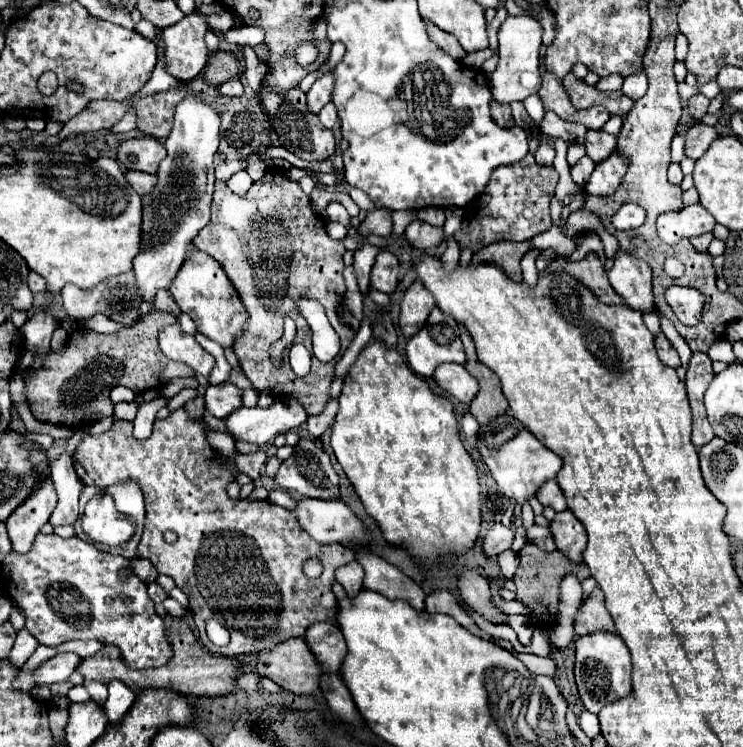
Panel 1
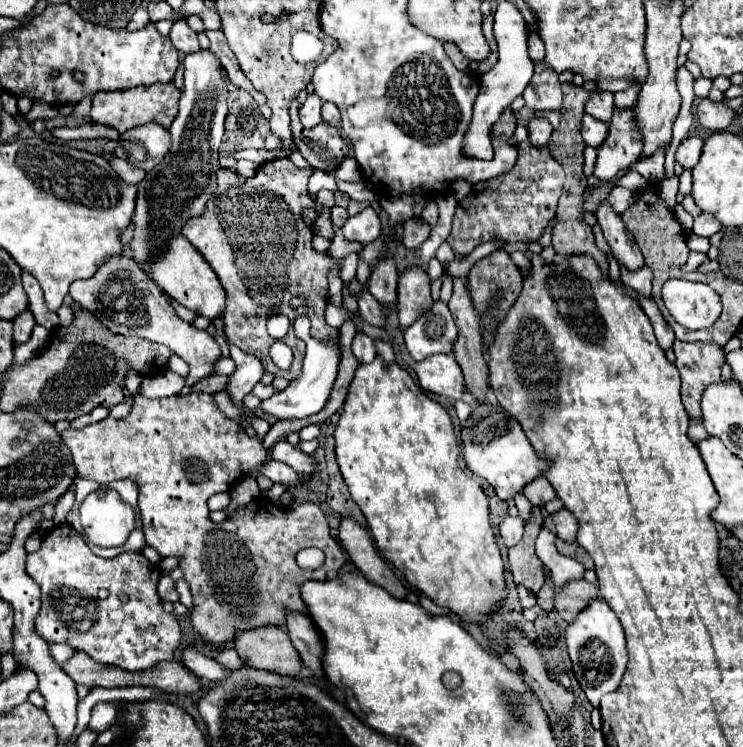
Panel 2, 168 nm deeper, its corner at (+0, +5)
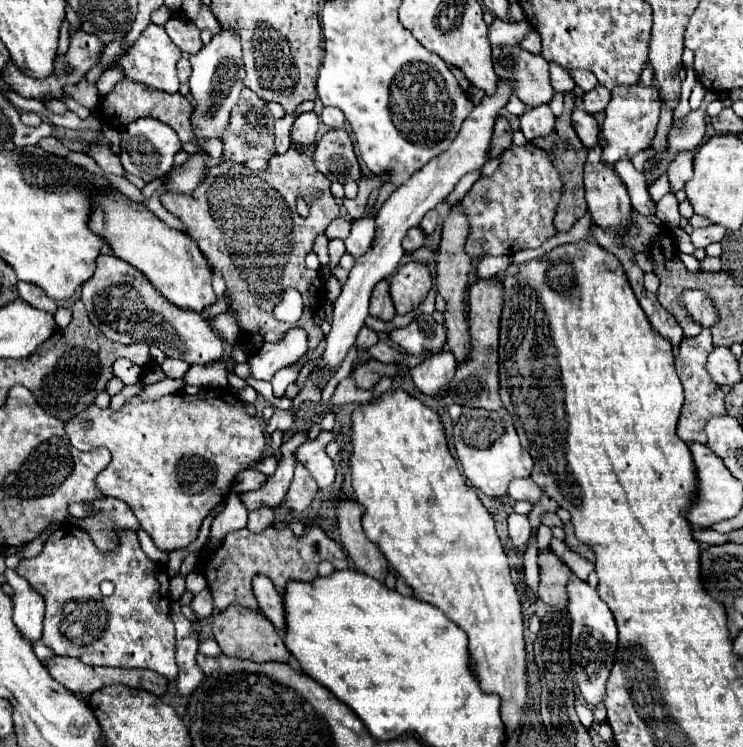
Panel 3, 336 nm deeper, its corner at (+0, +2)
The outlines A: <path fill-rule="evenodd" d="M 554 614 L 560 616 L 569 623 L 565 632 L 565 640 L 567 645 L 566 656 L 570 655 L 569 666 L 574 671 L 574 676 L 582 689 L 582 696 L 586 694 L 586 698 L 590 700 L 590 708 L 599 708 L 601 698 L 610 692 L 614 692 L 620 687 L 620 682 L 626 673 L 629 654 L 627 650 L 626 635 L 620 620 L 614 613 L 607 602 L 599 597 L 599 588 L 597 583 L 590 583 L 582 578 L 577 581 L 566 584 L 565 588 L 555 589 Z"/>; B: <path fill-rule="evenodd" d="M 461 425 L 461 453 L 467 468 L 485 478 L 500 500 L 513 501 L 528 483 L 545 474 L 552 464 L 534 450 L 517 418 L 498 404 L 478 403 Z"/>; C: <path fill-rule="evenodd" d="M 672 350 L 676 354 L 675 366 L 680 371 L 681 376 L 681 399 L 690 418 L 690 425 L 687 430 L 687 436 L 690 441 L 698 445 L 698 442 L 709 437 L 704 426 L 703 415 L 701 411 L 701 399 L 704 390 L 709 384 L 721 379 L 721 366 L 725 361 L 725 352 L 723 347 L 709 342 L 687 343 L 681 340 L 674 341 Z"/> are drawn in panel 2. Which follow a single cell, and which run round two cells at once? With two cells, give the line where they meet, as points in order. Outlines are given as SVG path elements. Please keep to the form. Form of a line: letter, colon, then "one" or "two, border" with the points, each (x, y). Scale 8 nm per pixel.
A: two, border (598, 597), (594, 598), (569, 623)
B: one
C: one

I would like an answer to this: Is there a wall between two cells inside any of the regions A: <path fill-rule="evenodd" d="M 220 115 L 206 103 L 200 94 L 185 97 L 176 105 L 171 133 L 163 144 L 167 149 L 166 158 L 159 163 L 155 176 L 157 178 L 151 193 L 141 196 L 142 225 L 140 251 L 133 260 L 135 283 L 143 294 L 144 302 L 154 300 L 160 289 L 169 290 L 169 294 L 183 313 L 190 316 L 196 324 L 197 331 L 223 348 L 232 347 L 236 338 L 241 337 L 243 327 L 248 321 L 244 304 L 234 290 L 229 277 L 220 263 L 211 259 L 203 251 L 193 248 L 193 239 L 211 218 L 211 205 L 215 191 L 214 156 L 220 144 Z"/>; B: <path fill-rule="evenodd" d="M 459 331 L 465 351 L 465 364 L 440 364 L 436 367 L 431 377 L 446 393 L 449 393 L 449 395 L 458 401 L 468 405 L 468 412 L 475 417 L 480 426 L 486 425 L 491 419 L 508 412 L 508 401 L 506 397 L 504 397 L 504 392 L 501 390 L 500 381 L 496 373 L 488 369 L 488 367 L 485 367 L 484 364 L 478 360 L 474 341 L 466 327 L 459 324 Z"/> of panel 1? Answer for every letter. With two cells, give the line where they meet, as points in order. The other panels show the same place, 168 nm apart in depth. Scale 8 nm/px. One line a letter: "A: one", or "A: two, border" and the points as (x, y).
A: two, border (192, 247), (185, 254), (184, 261), (168, 286), (169, 289)
B: two, border (462, 366), (478, 384), (477, 392), (468, 405)

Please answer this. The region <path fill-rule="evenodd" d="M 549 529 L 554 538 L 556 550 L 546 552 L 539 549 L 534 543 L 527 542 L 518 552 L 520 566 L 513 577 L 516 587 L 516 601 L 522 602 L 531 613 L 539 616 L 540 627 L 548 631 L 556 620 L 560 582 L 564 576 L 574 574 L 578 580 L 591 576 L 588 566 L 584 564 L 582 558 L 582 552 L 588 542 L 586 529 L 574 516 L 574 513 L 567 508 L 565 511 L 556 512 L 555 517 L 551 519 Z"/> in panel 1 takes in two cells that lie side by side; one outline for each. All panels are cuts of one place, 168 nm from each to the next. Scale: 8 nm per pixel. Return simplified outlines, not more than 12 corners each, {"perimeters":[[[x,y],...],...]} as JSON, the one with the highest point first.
{"perimeters":[[[572,511],[556,512],[549,525],[556,550],[583,563],[588,542]],[[531,542],[520,549],[513,577],[516,601],[549,631],[567,574],[590,577],[588,566]]]}

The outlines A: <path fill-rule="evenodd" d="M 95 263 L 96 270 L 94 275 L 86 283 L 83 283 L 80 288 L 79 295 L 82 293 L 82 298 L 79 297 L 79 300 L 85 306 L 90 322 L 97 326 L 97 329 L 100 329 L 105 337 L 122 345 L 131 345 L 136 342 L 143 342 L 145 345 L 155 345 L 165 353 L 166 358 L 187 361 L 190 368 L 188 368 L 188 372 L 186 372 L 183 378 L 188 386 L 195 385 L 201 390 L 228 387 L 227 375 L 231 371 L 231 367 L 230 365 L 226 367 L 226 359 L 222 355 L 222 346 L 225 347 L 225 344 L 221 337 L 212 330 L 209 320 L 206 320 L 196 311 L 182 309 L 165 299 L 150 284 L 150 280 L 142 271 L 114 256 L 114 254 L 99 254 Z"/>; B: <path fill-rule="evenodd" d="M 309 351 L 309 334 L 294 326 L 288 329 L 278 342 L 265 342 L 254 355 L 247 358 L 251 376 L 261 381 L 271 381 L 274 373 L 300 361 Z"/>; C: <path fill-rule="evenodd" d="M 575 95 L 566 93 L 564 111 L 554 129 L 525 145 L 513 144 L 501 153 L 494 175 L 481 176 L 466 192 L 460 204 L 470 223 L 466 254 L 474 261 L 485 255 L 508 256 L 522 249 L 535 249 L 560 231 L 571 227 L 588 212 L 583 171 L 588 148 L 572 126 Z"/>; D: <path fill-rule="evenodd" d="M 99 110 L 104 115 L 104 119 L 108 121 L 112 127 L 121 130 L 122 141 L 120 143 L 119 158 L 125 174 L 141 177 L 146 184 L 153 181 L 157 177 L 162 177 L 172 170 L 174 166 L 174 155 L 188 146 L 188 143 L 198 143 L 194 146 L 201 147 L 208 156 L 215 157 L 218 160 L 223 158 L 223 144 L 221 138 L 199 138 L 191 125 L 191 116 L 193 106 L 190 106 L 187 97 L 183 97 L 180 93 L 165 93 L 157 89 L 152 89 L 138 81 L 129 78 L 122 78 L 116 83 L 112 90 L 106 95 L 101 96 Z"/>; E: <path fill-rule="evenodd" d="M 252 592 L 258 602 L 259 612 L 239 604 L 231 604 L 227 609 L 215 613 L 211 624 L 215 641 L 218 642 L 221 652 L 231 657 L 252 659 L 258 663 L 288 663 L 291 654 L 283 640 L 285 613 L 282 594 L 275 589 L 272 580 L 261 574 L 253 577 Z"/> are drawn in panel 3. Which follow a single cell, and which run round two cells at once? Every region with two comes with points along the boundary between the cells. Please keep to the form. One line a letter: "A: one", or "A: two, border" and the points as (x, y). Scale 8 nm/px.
A: two, border (223, 359), (206, 364), (192, 364), (190, 366)
B: one
C: two, border (530, 142), (546, 152), (562, 183), (561, 197), (555, 206), (552, 219), (557, 231)
D: two, border (120, 129), (135, 118), (150, 116), (167, 124), (184, 146)
E: two, border (259, 612), (268, 619), (275, 630), (283, 637)

